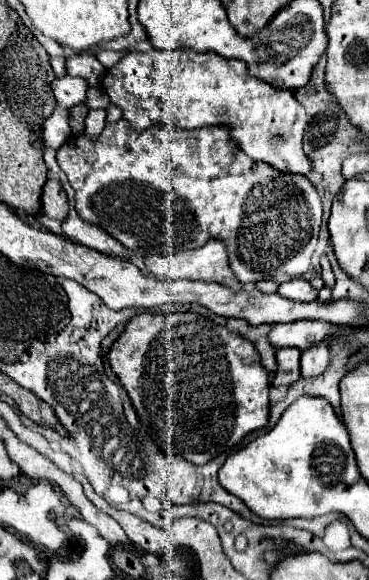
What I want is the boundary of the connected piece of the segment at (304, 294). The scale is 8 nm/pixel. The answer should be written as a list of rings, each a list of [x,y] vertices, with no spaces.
[[[295,277],[291,281],[281,283],[279,291],[281,291],[281,295],[285,295],[287,299],[293,299],[293,301],[313,301],[313,299],[317,299],[317,289],[307,279],[301,279],[301,277]]]

